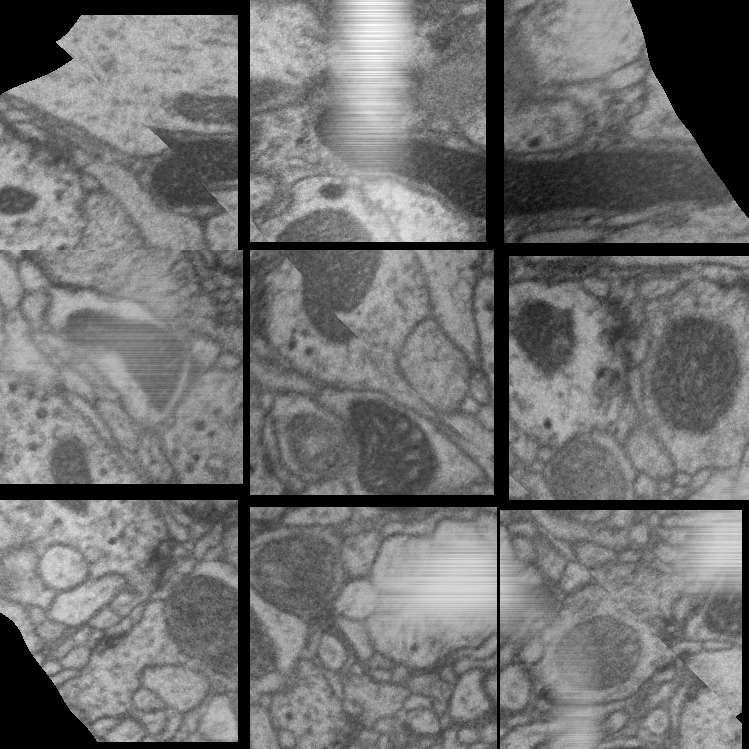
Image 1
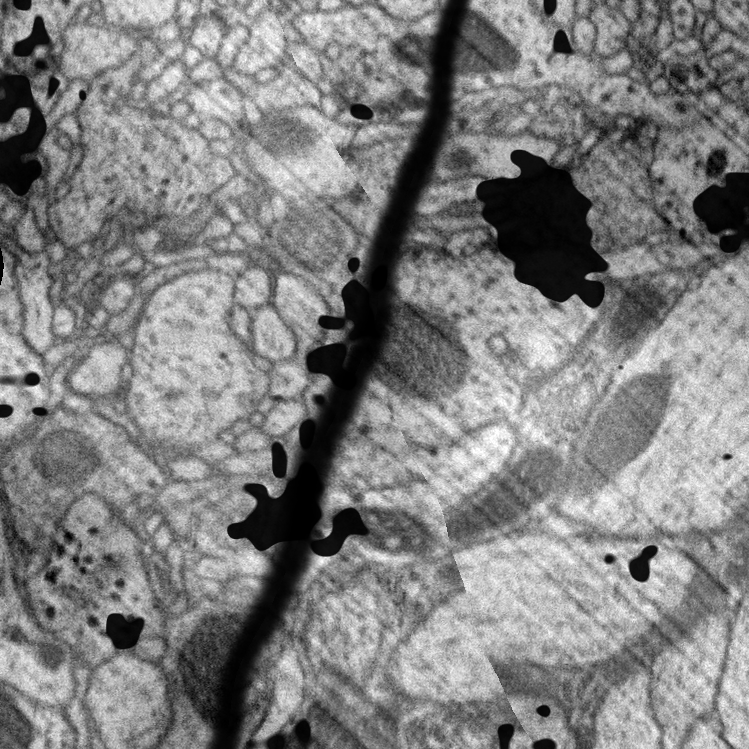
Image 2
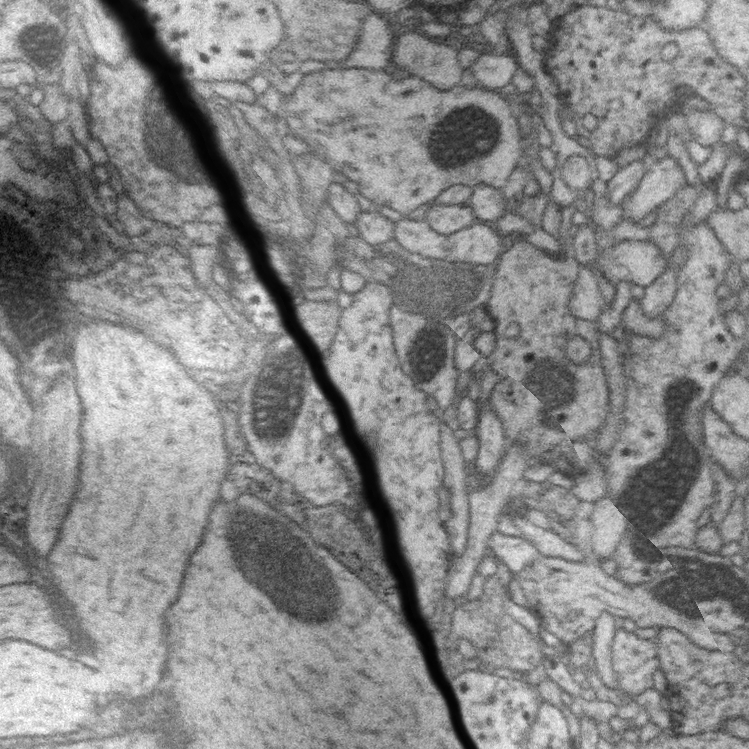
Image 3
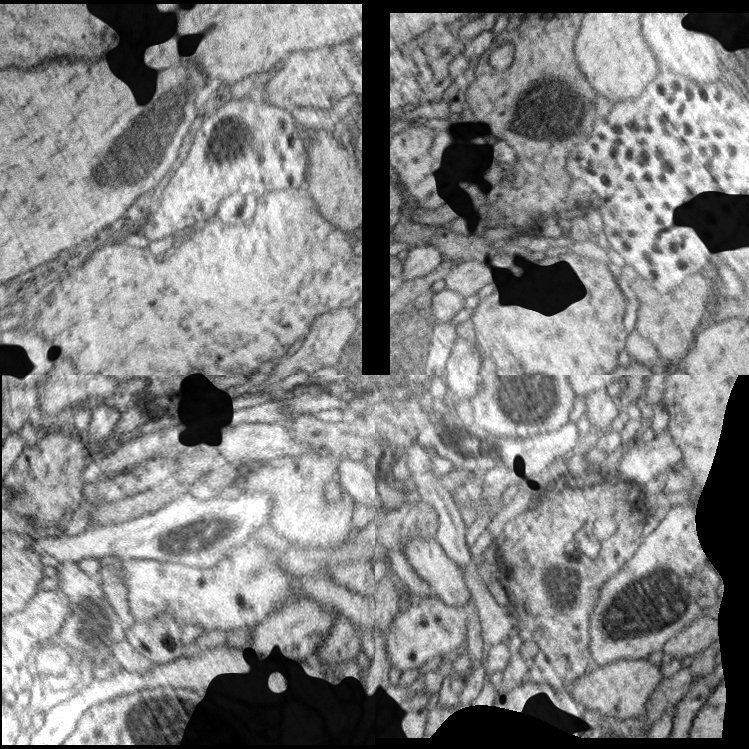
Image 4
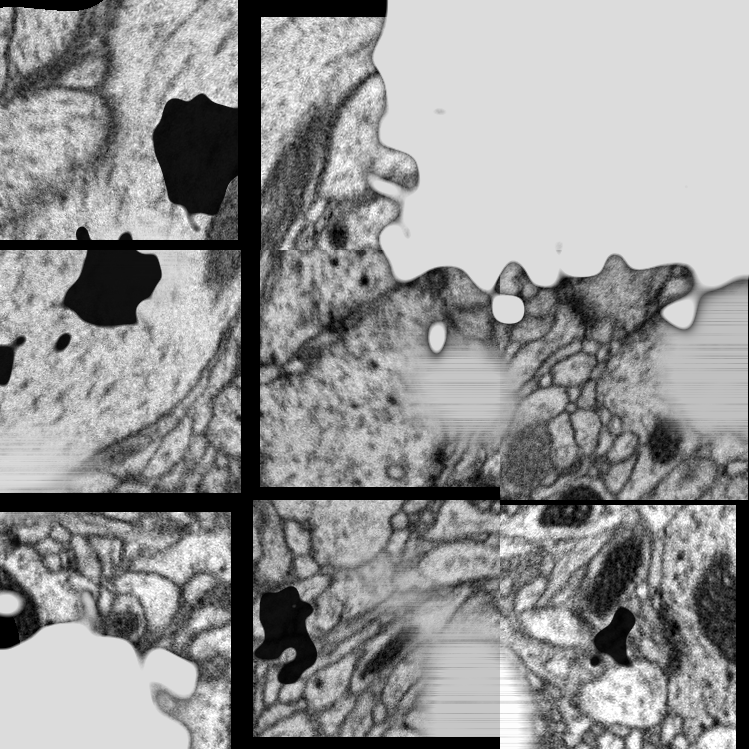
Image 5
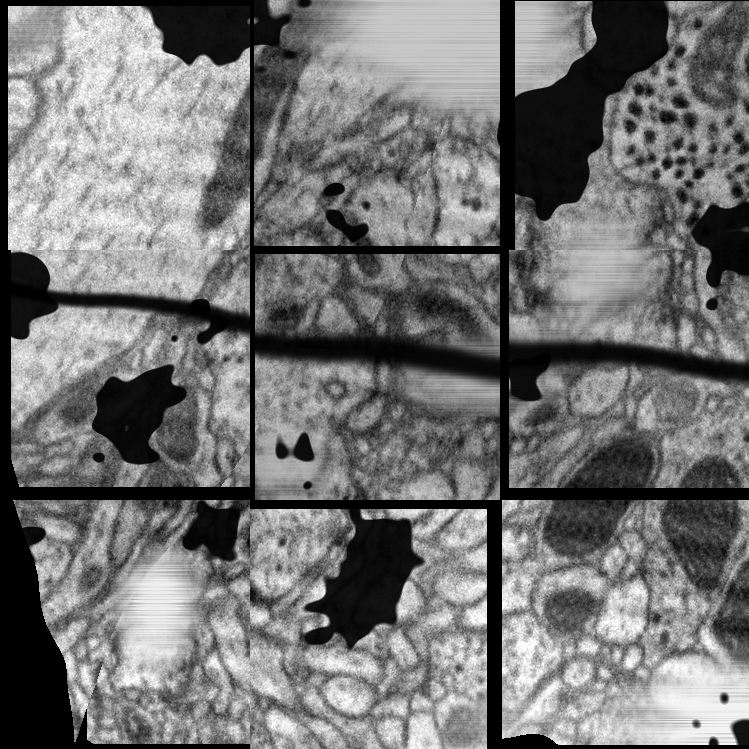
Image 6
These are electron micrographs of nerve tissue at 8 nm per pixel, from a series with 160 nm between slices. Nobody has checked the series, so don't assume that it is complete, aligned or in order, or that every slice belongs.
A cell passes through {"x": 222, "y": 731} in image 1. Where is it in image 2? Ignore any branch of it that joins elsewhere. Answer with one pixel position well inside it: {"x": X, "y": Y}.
{"x": 216, "y": 99}

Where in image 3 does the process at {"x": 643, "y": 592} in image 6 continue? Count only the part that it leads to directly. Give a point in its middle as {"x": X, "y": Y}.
{"x": 662, "y": 489}

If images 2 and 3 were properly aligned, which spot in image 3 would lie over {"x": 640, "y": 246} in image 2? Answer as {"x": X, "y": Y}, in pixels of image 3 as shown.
{"x": 453, "y": 653}

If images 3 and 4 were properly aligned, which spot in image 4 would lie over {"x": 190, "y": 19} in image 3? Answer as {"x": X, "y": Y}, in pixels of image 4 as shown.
{"x": 664, "y": 188}

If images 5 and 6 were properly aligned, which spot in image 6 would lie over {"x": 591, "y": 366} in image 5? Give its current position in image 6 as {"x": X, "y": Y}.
{"x": 558, "y": 331}

